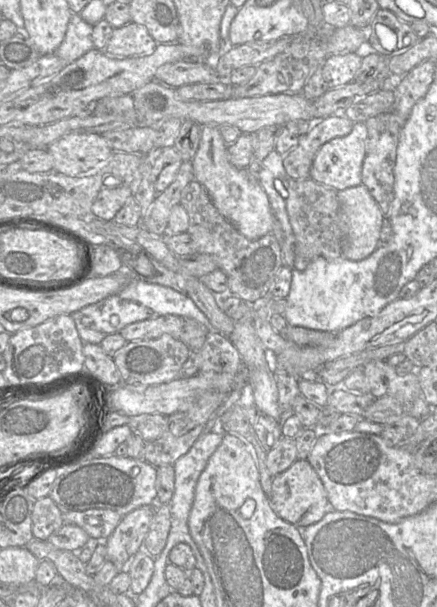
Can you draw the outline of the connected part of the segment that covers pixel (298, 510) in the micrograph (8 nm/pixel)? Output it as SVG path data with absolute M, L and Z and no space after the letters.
M297 459L288 469L273 477L268 498L273 511L281 519L296 527L314 524L331 510L324 485L306 459Z

